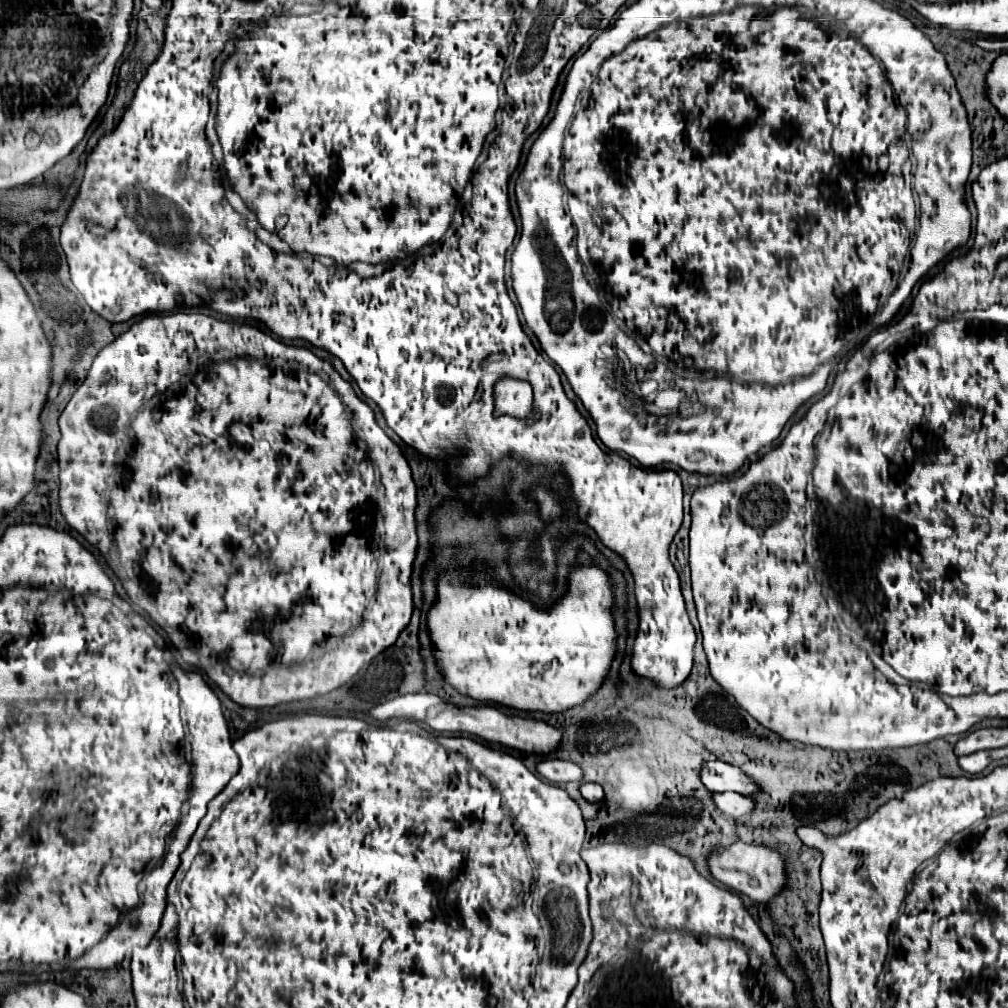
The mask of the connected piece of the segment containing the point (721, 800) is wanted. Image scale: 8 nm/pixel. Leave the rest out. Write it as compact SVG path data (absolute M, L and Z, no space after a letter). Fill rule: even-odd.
M717 793L713 795L713 801L723 813L731 817L745 817L755 809L753 799L739 795L739 793Z

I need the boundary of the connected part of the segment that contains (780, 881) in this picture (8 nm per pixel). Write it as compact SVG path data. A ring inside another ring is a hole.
M737 841L729 847L717 847L713 855L709 855L709 869L711 875L733 889L735 893L743 893L749 899L757 903L769 903L777 893L785 889L787 883L787 859L777 849L763 847L763 845L747 845L743 841Z

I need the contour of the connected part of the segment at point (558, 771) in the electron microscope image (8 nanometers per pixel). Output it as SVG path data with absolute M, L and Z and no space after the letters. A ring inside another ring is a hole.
M547 759L537 763L537 771L551 783L567 783L567 781L583 781L583 769L573 761Z

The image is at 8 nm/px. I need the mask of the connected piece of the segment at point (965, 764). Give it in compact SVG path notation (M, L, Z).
M979 751L979 753L973 753L973 755L965 755L965 757L959 757L959 765L963 771L967 773L981 773L987 765L991 763L991 757L989 757L989 751Z

